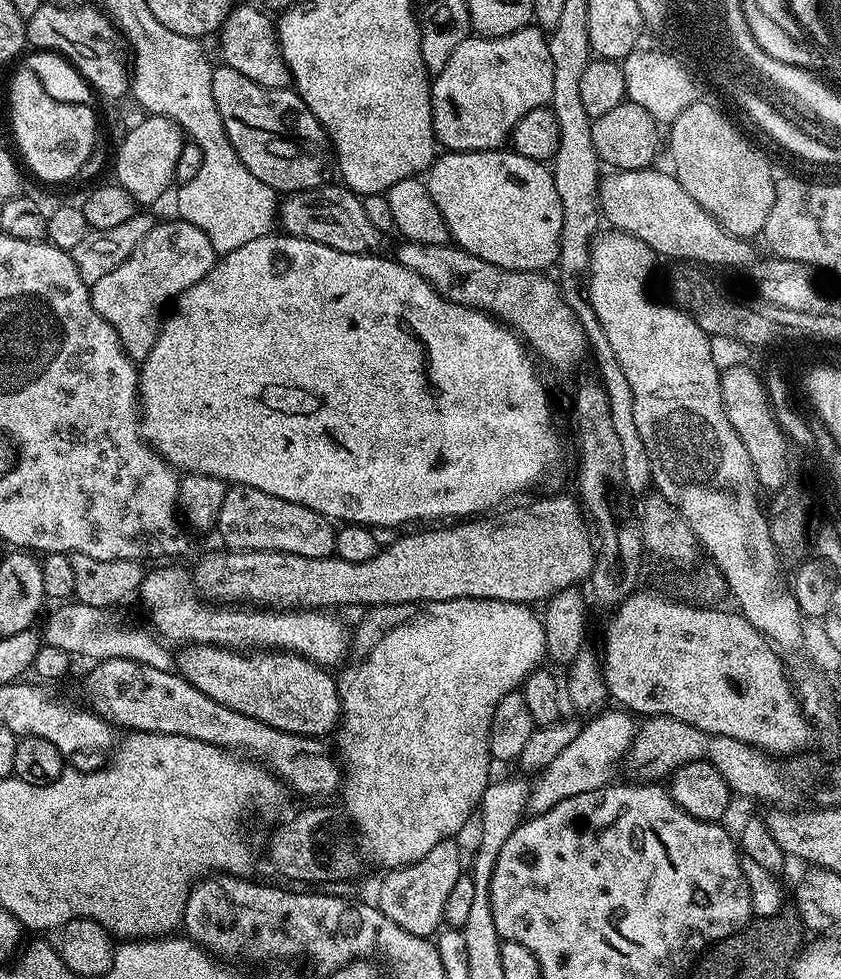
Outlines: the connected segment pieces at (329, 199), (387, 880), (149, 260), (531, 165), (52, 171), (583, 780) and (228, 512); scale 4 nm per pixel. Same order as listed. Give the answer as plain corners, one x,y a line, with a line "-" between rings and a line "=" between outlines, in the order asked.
332,183
285,195
278,208
279,227
287,235
302,236
305,240
325,244
346,254
377,253
381,249
379,246
384,240
384,234
367,220
363,199
352,189
=
455,839
443,840
418,862
408,864
404,868
393,868
385,871
384,881
376,892
376,907
390,918
390,922
398,922
402,930
410,930
410,934
435,937
444,924
446,898
450,898
450,890
454,890
454,882
462,874
460,868
460,848
=
179,218
165,224
153,223
150,234
134,246
134,254
130,254
122,266
110,270
110,274
90,285
92,305
106,322
114,326
126,355
134,362
142,362
160,333
166,309
177,296
202,279
215,266
217,259
210,238
206,238
198,226
=
511,150
490,152
449,152
437,155
431,161
432,168
426,172
428,193
438,206
448,227
449,237
472,256
506,270
538,272
548,270
560,258
560,235
562,234
562,202
554,186
549,165
531,160
=
20,66
20,69
17,70
16,73
13,74
12,77
9,78
8,80
8,116
10,119
12,119
12,136
14,139
16,139
16,144
18,147
20,147
20,152
19,155
22,157
24,155
24,160
26,163
28,163
28,168
30,171
33,172
34,175
37,176
38,179
40,180
49,180
50,183
52,184
60,184
63,182
63,180
68,180
71,178
71,176
74,176
74,178
80,176
80,171
82,170
82,166
86,162
86,158
90,158
90,154
92,153
92,149
97,147
98,140
96,140
96,112
95,112
95,107
93,107
92,104
71,104
70,102
58,102
58,98
50,98
50,94
46,94
46,89
42,86
42,82
38,82
37,76
34,74
34,70
30,70
26,66
=
605,710
591,717
581,727
574,742
570,742
570,746
566,746
566,750
562,750
562,754
558,754
558,758
554,758
554,762
550,762
550,766
546,766
546,770
539,772
531,781
526,807
529,817
546,814
546,810
558,806
558,802
566,802
566,798
574,798
574,794
598,790
613,779
612,766
617,765
628,751
638,724
632,721
635,719
627,711
612,711
=
233,484
225,491
215,531
220,532
229,549
238,552
285,552
302,554
302,558
326,558
336,550
337,529
328,517
245,484

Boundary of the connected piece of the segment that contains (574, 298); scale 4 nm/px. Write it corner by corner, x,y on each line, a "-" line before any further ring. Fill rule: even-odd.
569,291
568,303
571,304
583,330
588,335
588,347
591,355
596,355
596,362
600,366
599,379
604,385
608,401
610,402
610,418
614,418
614,431
622,445
622,470
624,471
624,487
630,493
642,492
652,484
652,467
650,458
646,454
646,446
642,446
642,438
638,434
638,426
634,422
634,396
630,390
630,382
626,382
626,374
622,374
618,358
614,358
614,350
610,350
610,342
606,338
606,330
602,330
602,322
594,314
591,304
583,295

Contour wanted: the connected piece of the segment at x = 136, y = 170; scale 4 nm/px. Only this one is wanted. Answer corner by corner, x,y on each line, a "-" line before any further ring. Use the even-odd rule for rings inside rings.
151,114
143,117
145,120
138,124
133,123
125,140
115,149
116,151
116,176
115,183
124,187
126,191
135,198
137,205
148,206
152,204
168,187
173,187
176,178
176,167
178,166
178,154
182,154
182,146
186,142
186,133
174,120
167,120
164,116

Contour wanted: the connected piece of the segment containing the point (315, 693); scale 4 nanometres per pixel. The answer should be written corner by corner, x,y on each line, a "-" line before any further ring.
185,643
184,648
176,656
175,671
180,673
180,677
186,682
190,682
190,686
194,686
198,690
202,690
202,694
206,694
210,698
214,698
214,702
218,702
222,706
226,706
230,710
238,710
238,714
246,714
246,718
254,718
258,722
266,722
270,726
274,726
283,732
296,732
300,736
314,736
324,738
337,727
340,718
340,692
336,689
337,677
332,676
327,667
316,664
313,660
306,659
305,656
298,656
289,650
252,650
245,654
243,651
230,647
221,647
218,644
190,644

